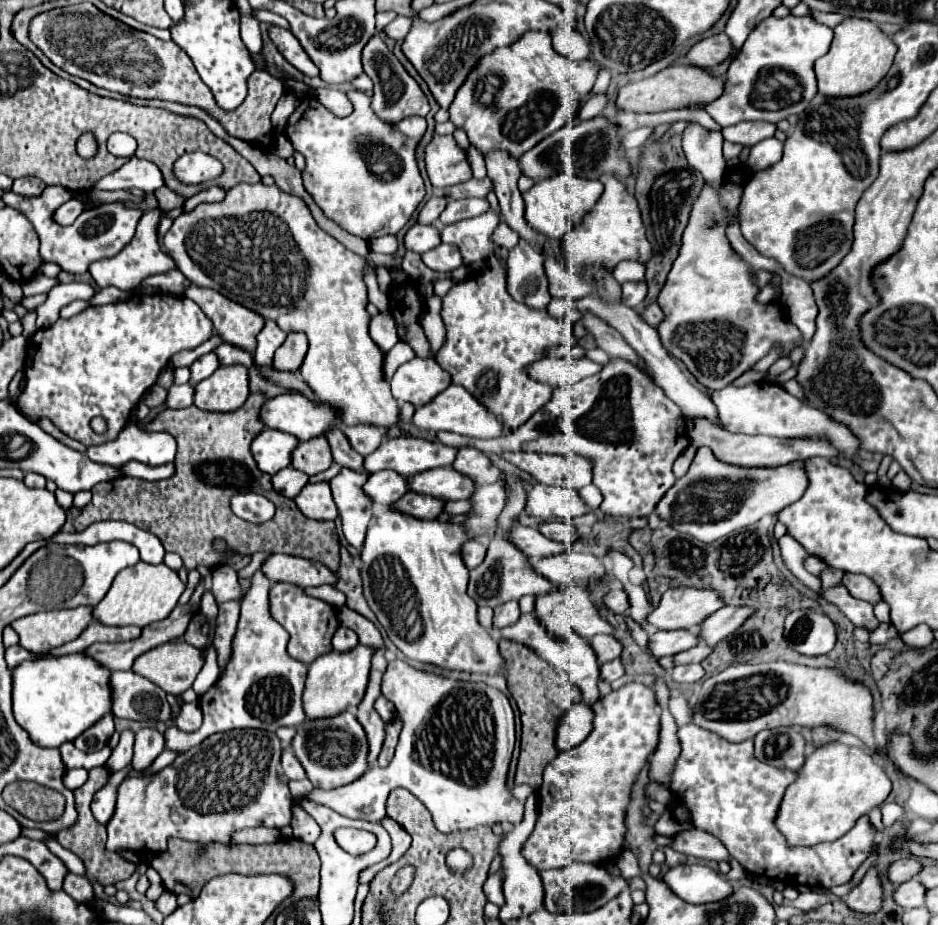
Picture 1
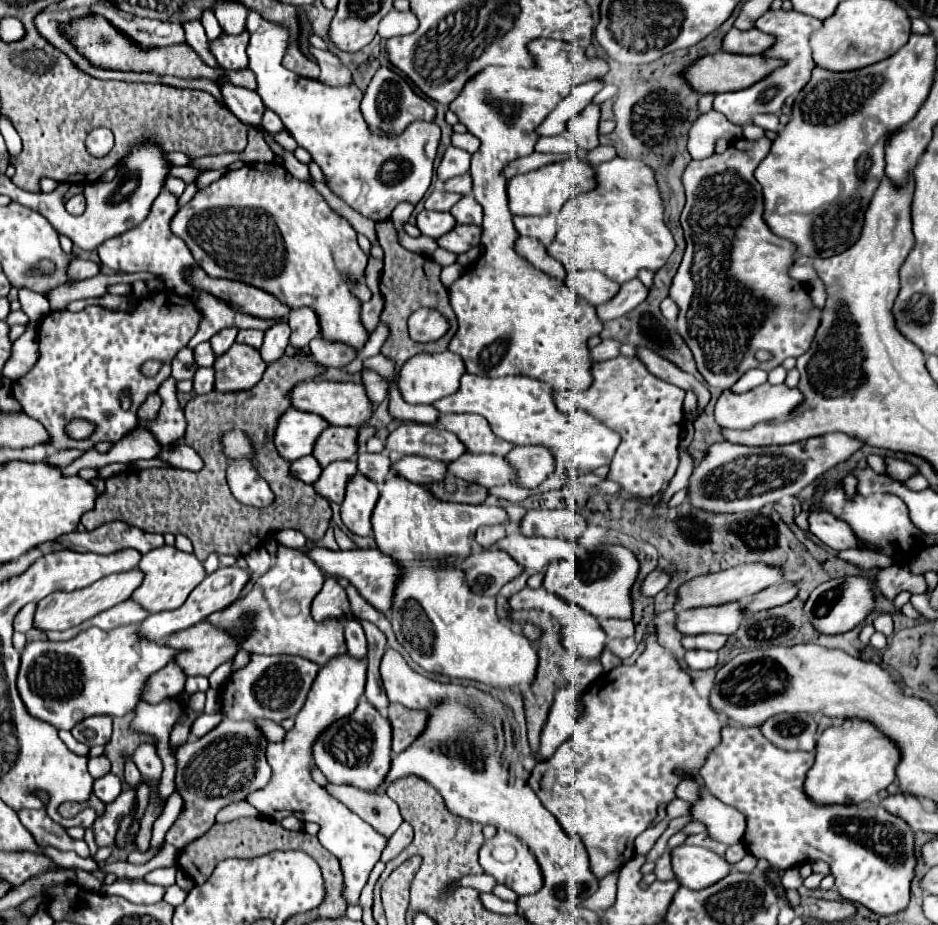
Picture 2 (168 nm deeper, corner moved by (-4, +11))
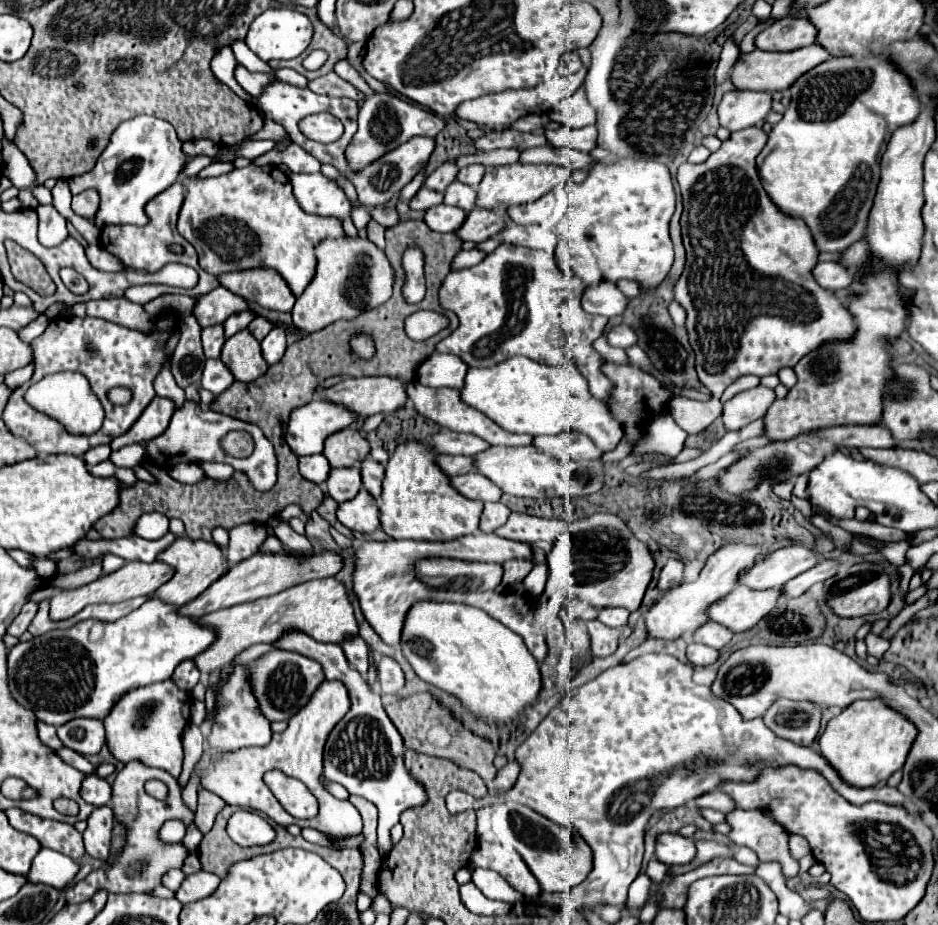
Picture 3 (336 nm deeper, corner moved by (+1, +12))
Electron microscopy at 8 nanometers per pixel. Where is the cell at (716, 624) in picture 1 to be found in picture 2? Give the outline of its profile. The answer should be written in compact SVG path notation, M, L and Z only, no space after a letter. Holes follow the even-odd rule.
M794 583L772 585L772 587L760 591L758 595L754 595L754 599L746 605L746 611L756 613L756 611L762 611L762 609L772 609L772 607L790 603L796 595L798 595L798 587Z

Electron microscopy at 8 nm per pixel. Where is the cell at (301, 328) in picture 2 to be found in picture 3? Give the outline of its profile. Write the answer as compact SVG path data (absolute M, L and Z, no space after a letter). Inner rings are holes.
M341 238L341 240L323 240L317 250L317 267L313 282L307 286L307 290L297 298L291 316L293 324L305 332L319 332L325 326L329 326L335 320L353 320L357 318L363 308L357 306L351 298L351 292L357 294L359 302L365 304L365 308L379 306L391 298L391 286L393 286L393 268L385 256L385 252L377 250L375 244L371 244L367 238ZM357 288L363 288L365 294L359 294Z

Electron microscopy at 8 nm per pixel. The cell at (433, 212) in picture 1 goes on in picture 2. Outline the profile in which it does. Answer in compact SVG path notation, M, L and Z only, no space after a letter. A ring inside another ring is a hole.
M464 173L464 175L458 175L450 181L446 181L446 191L452 191L452 193L460 193L460 195L468 195L470 193L470 187L472 187L472 179L470 179L470 173Z

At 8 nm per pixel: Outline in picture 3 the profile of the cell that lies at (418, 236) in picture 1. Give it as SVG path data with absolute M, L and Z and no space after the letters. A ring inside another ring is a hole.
M439 204L425 212L425 224L435 232L455 232L463 224L465 216L467 214L455 206Z

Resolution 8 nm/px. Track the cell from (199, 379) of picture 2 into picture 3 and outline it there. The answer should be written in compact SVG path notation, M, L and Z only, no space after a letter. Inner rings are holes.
M207 360L201 376L201 386L213 394L221 394L225 388L233 384L231 372L225 368L221 360Z

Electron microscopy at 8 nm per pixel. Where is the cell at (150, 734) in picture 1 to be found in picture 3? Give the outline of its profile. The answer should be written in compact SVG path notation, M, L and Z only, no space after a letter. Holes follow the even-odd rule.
M135 760L135 762L127 762L121 772L117 774L115 782L113 782L113 798L111 798L111 808L115 812L115 820L117 822L125 822L129 828L129 842L123 850L123 854L115 860L115 864L111 864L107 870L99 868L95 872L91 872L85 880L77 882L75 886L67 888L65 892L65 900L67 904L79 904L89 900L99 888L105 888L107 892L149 892L155 886L161 884L161 874L165 874L165 870L169 868L181 868L183 860L187 856L187 850L181 844L169 844L167 848L161 846L161 842L157 842L157 830L161 828L161 824L169 818L179 818L185 824L193 822L193 812L183 804L181 800L181 788L177 784L177 780L173 776L169 776L165 770L159 768L149 768L143 762ZM147 780L163 780L165 786L169 788L167 798L165 800L157 800L153 796L149 796L145 792L145 782ZM143 862L143 870L139 874L131 874L131 866Z

